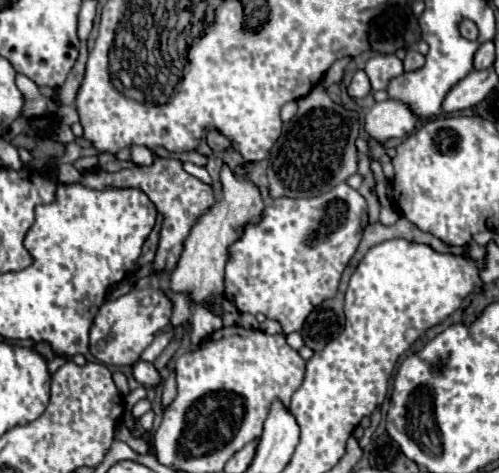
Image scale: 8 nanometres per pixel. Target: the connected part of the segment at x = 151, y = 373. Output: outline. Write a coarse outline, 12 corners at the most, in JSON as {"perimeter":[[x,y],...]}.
{"perimeter":[[136,360],[132,376],[146,386],[158,386],[156,368],[150,362]]}

